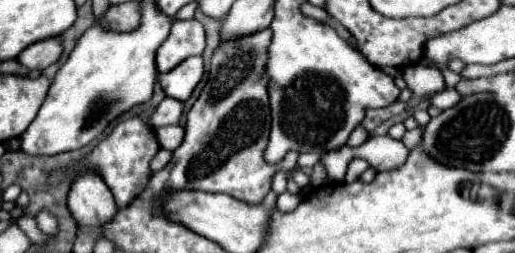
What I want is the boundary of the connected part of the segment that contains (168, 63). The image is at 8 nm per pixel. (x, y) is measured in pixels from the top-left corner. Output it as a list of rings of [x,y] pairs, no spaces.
[[[197,19],[173,21],[169,37],[157,49],[155,63],[159,73],[167,73],[181,61],[193,55],[201,55],[205,49],[205,31]]]

